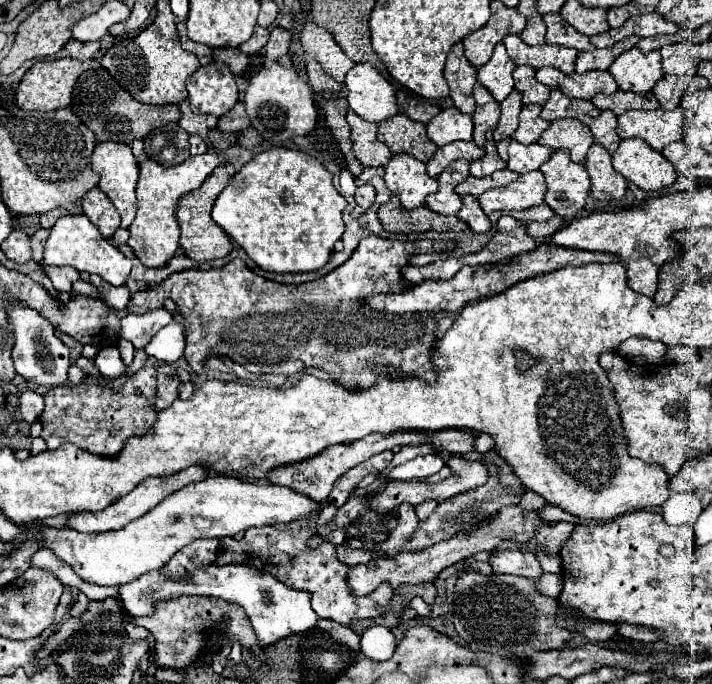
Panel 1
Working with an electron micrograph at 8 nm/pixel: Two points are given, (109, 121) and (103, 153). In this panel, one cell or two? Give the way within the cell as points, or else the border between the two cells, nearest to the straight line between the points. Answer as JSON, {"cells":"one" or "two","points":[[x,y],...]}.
{"cells":"two","points":[[97,143],[112,141],[131,145]]}

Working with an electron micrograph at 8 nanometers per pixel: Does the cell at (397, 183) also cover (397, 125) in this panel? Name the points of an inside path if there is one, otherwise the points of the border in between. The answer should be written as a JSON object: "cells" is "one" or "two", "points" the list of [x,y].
{"cells":"two","points":[[393,154],[409,154],[410,156],[413,156],[414,158],[420,160],[420,162],[426,163]]}

